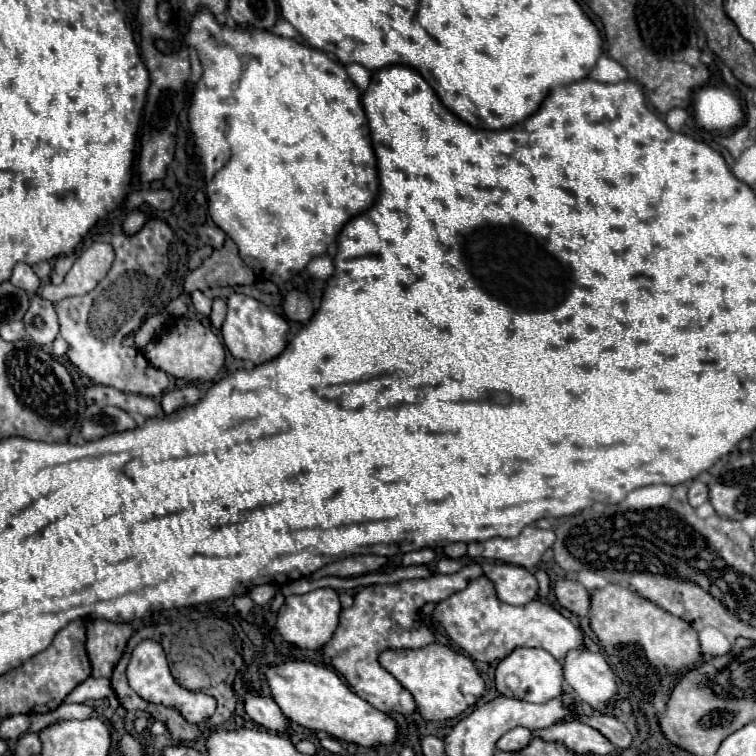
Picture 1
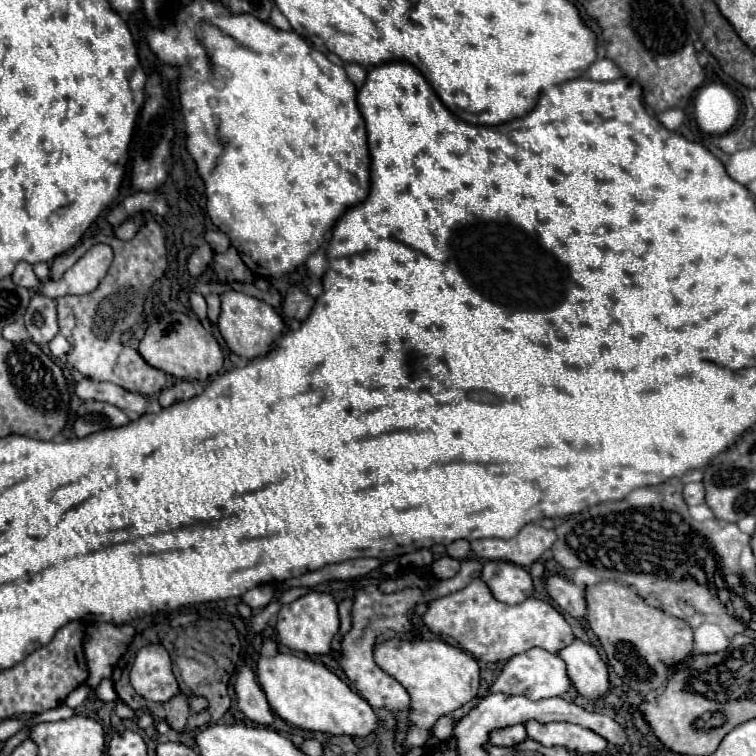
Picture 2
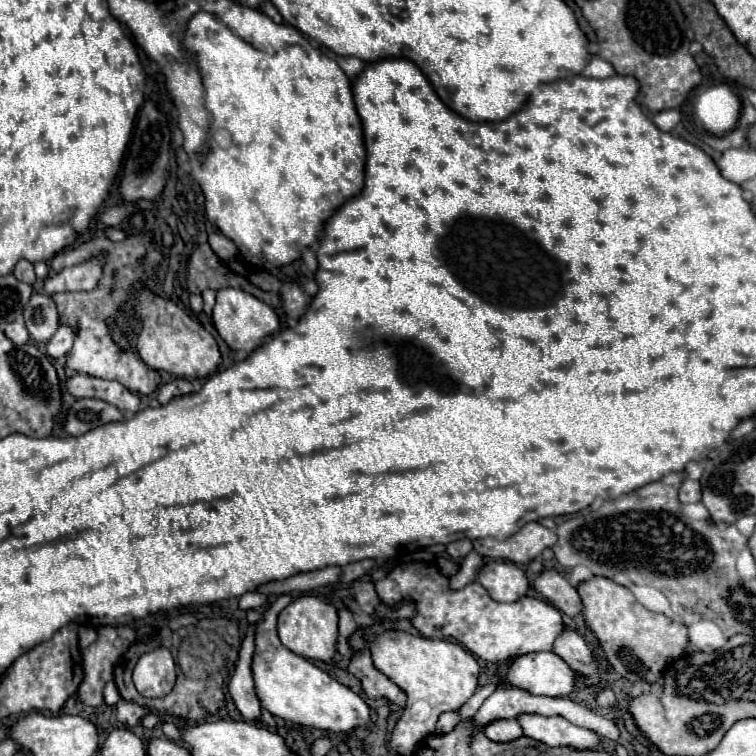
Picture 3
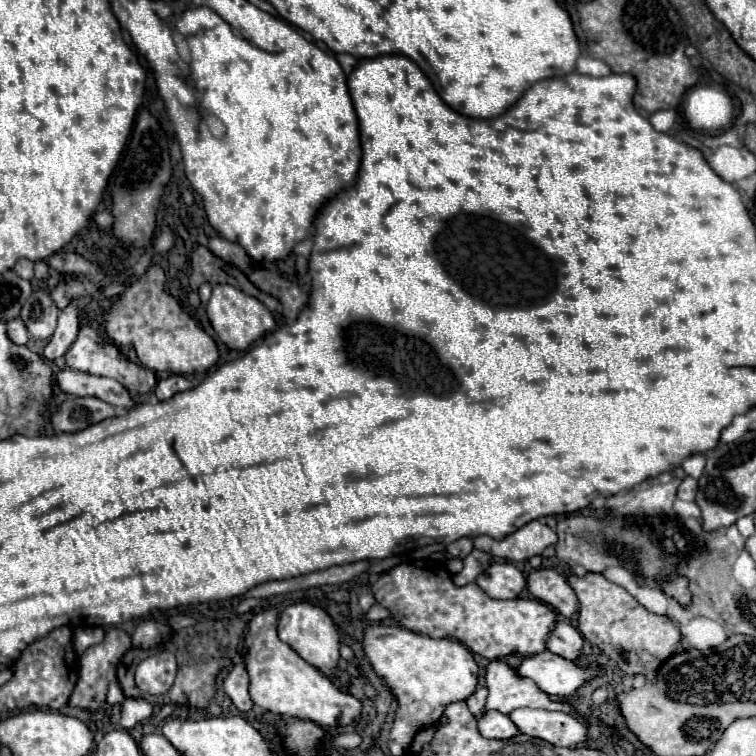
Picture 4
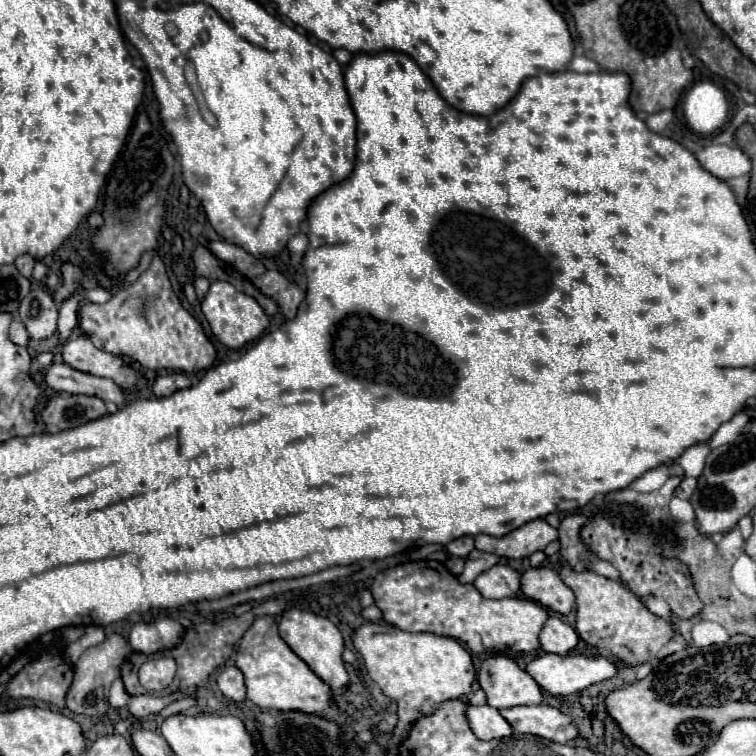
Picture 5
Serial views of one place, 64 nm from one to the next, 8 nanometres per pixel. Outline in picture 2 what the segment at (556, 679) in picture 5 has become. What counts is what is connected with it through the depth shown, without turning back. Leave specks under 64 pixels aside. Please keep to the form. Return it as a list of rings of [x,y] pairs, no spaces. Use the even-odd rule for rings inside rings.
[[[532,648],[524,654],[518,654],[508,660],[502,674],[490,686],[490,692],[504,692],[504,694],[522,694],[530,700],[562,696],[562,690],[570,688],[570,678],[566,674],[566,664],[558,654],[550,654],[542,648]],[[474,698],[474,700],[470,700],[466,706],[458,708],[456,712],[450,712],[450,714],[442,716],[442,718],[436,722],[436,726],[434,726],[434,736],[440,738],[440,740],[448,740],[448,738],[452,736],[452,732],[454,732],[454,726],[458,724],[458,720],[462,720],[462,718],[478,704],[478,700],[480,700],[480,698]]]

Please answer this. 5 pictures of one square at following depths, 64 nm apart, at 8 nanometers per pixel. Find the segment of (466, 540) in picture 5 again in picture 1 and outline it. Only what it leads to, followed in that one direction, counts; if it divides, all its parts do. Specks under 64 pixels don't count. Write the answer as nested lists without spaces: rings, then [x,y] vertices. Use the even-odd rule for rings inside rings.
[[[454,542],[444,548],[444,554],[448,558],[464,558],[466,556],[466,544],[464,542]]]

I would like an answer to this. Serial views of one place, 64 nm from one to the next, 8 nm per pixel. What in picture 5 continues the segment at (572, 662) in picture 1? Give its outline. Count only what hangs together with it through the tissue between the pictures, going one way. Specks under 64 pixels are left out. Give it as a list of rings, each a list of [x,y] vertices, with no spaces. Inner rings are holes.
[[[550,616],[540,630],[540,648],[544,652],[568,654],[578,644],[578,634],[558,616]]]

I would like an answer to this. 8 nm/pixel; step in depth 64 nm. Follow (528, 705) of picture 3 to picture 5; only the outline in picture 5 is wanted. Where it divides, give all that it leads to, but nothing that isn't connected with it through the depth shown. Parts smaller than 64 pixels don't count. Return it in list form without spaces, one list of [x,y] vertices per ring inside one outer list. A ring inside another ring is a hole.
[[[492,654],[488,660],[482,660],[476,678],[488,696],[488,704],[494,708],[542,702],[542,692],[536,680],[504,654]]]

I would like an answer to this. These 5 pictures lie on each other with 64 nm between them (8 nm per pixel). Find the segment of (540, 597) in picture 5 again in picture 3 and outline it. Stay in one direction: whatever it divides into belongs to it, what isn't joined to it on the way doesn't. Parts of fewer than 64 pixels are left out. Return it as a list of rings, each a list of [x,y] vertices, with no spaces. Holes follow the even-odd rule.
[[[542,570],[534,580],[534,590],[566,616],[576,616],[582,612],[582,600],[576,588],[556,570]]]

